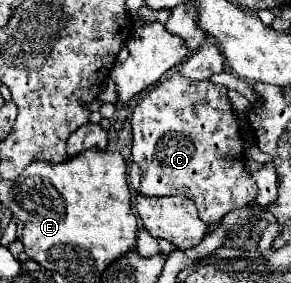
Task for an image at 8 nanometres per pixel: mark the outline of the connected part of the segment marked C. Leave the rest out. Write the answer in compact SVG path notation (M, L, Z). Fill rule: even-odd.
M177 69L169 71L163 79L165 81L147 91L133 107L133 161L141 169L139 193L147 197L187 195L197 203L199 219L207 225L215 225L229 211L245 207L257 195L255 181L243 167L243 141L227 101L227 89L215 87L211 81L191 85L189 79L185 79Z

